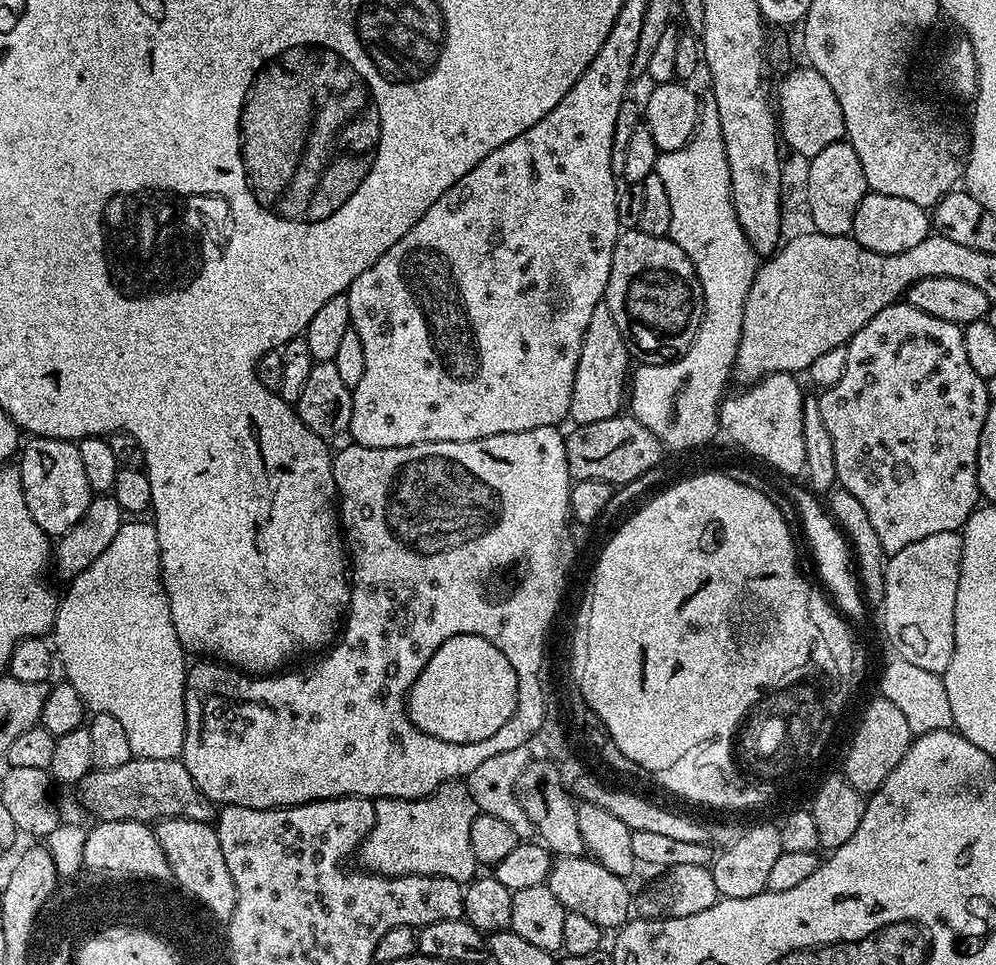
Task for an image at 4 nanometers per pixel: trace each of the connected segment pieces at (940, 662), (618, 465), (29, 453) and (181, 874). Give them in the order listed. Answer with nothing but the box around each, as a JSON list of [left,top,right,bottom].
[[884,531,963,674],[566,414,666,486],[18,436,94,538],[154,816,236,922]]

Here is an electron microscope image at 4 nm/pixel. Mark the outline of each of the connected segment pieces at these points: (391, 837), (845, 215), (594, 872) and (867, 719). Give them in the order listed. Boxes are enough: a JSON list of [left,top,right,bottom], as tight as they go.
[[358,782,478,886],[808,142,870,236],[547,856,634,930],[842,698,913,794]]

